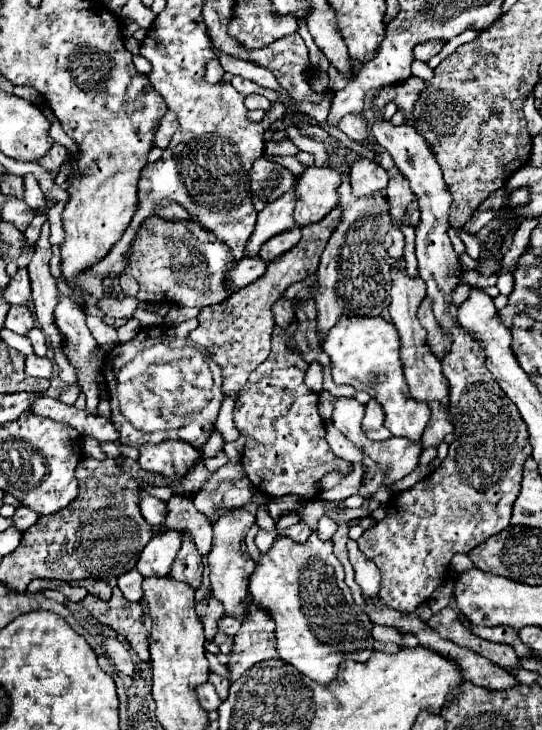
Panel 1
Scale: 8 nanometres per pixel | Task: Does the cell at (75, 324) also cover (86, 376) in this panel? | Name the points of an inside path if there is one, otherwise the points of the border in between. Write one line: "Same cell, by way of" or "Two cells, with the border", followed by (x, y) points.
Same cell, by way of (84, 335)

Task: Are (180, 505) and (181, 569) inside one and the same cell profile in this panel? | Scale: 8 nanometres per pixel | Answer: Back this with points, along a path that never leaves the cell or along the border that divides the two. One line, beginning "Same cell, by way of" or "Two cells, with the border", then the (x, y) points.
Two cells, with the border (181, 533), (189, 532), (192, 535), (194, 544), (196, 544), (198, 550), (200, 551), (200, 554), (203, 556)

